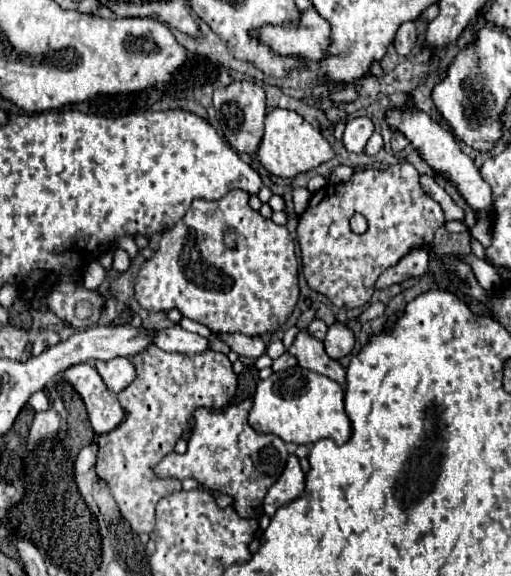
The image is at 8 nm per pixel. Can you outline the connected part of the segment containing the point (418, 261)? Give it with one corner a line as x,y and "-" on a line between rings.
425,249
409,251
397,265
393,265
387,271
381,273
375,287
383,289
383,287
389,287
393,283
403,283
407,279
423,277
427,271
429,271
429,255
427,255
427,251

